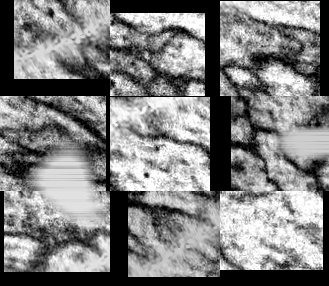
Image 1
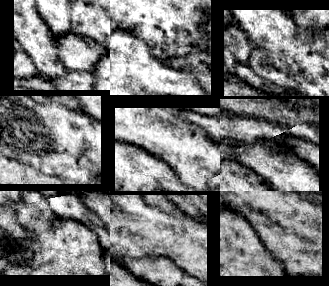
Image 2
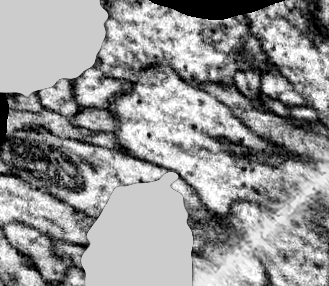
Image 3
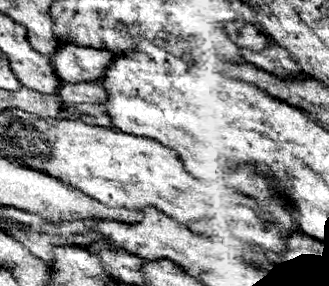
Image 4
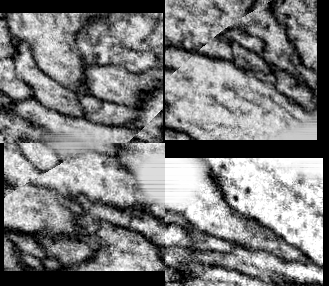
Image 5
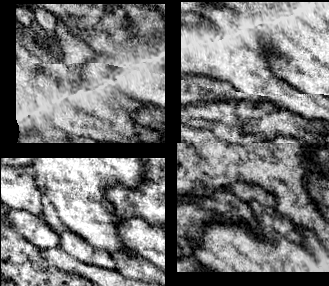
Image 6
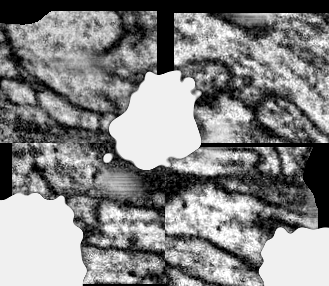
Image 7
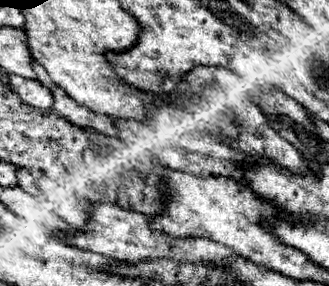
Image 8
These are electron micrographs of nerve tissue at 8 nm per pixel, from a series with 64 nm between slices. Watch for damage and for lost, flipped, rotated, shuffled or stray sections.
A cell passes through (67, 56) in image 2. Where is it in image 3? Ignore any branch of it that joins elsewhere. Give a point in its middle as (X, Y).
(92, 89)

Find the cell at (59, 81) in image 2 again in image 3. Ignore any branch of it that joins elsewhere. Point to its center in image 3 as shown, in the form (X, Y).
(99, 120)

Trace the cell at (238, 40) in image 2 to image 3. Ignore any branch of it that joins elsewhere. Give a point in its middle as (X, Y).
(248, 81)

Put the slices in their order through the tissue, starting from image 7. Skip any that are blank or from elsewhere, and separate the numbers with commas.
7, 8, 6, 5, 1, 4, 3, 2

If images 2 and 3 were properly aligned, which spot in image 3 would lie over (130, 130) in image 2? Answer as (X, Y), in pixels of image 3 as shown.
(142, 145)

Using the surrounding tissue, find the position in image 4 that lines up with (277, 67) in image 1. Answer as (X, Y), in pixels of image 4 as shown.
(27, 258)

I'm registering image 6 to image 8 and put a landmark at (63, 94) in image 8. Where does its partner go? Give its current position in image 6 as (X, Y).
(75, 237)

